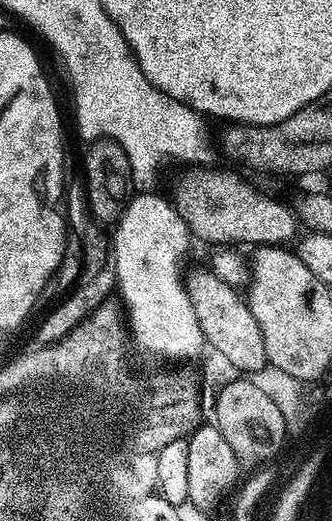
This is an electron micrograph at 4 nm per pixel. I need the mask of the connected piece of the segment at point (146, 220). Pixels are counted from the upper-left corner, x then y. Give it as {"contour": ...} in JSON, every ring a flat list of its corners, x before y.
{"contour":[[155,193,132,194,114,224,113,271,115,267,130,334,151,351,164,351,175,361,187,361,205,347,181,271,179,275,179,255,186,253,193,236,171,199,151,194]]}

